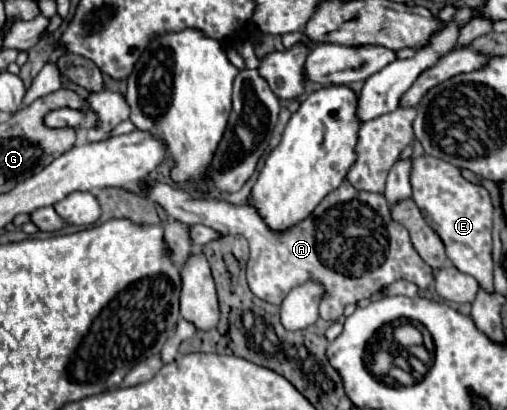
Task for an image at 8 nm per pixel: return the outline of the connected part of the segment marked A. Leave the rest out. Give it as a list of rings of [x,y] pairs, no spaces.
[[[153,180],[139,184],[137,190],[141,188],[149,188],[149,198],[159,202],[177,222],[205,224],[217,232],[243,234],[251,248],[247,284],[257,298],[275,306],[279,306],[295,286],[317,280],[325,290],[319,314],[323,320],[333,322],[343,314],[347,304],[367,300],[395,280],[409,280],[421,290],[433,282],[433,270],[411,248],[407,230],[393,220],[385,196],[359,192],[347,180],[343,180],[335,192],[327,194],[307,220],[281,234],[271,232],[253,206],[233,206],[211,198],[193,200],[183,188]]]

